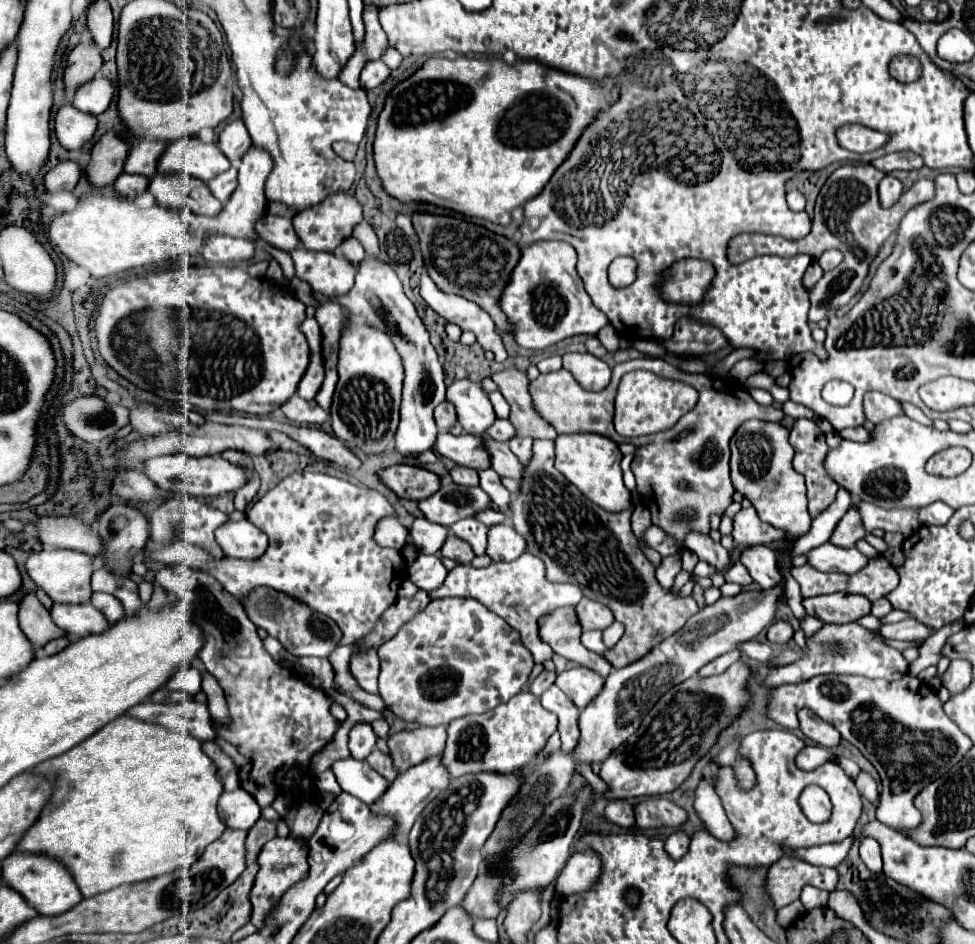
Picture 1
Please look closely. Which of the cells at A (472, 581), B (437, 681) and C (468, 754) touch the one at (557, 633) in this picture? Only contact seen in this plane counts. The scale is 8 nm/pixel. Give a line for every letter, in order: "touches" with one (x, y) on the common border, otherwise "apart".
A: touches (542, 617)
B: apart
C: apart

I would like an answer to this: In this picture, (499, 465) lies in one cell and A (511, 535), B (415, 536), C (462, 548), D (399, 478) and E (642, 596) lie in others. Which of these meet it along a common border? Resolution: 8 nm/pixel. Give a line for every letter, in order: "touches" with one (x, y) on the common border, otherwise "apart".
A: apart
B: apart
C: apart
D: apart
E: touches (524, 474)

